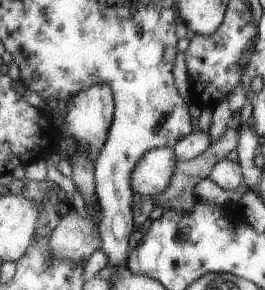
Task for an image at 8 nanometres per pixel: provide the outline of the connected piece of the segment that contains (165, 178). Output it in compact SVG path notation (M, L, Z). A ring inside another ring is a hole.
M168 147L150 149L139 158L131 173L133 194L152 198L168 185L176 159Z

